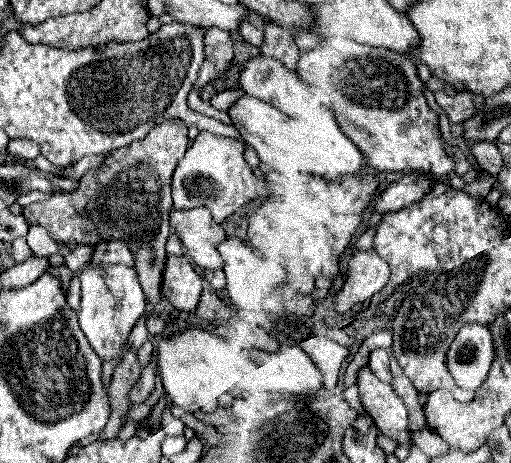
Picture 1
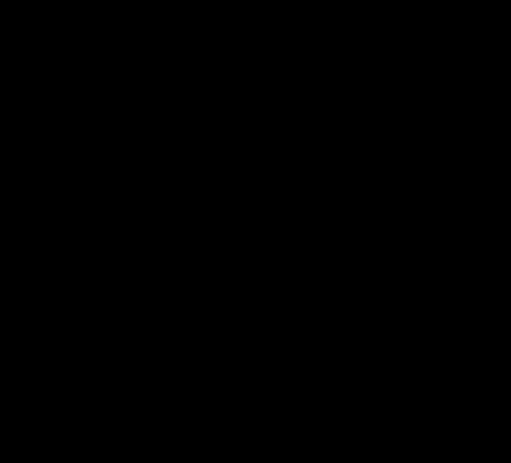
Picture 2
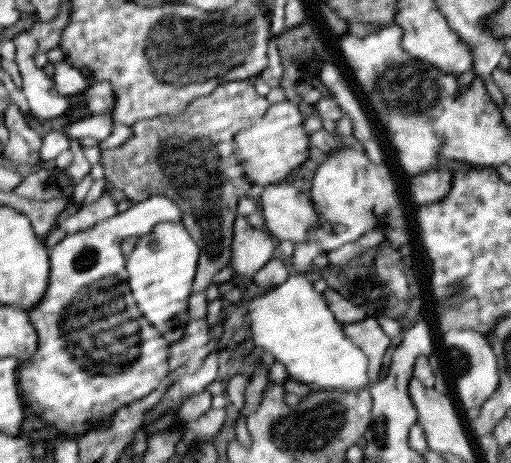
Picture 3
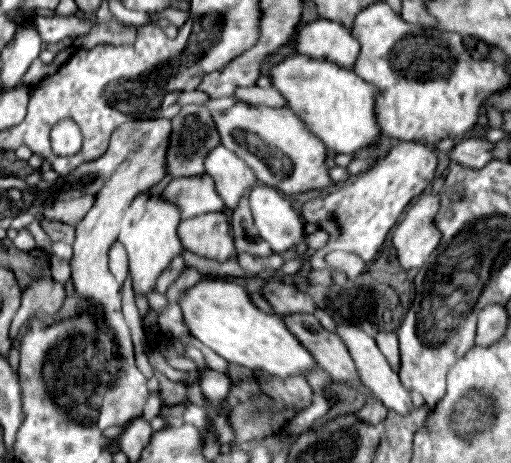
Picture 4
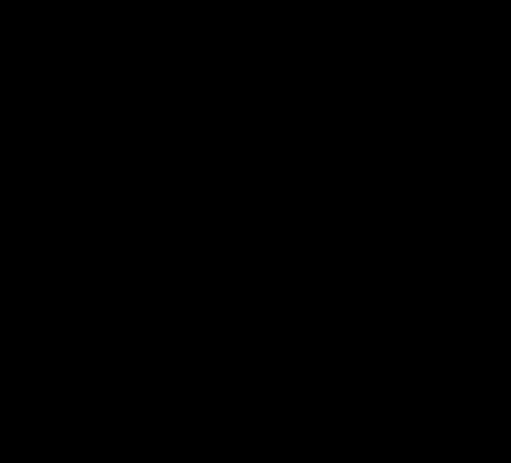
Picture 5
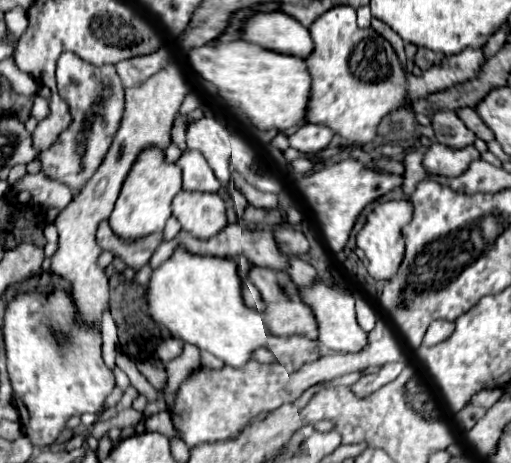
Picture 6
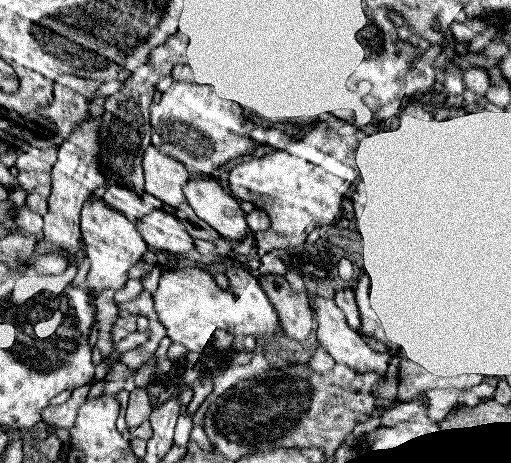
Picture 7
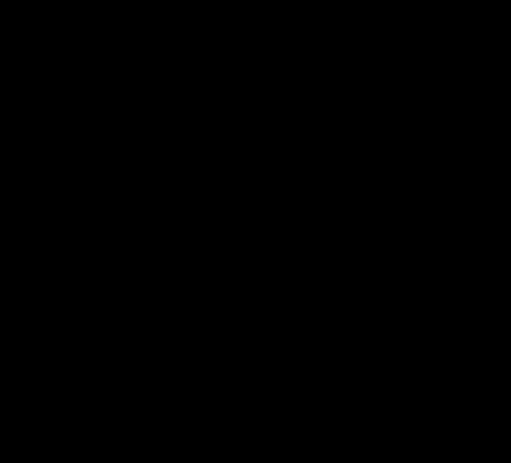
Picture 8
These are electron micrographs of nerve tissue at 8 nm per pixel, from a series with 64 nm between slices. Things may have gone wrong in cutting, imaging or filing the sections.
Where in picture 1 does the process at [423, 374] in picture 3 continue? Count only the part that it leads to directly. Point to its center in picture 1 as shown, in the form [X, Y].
[380, 360]

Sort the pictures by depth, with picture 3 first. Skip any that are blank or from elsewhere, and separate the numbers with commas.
3, 1, 7, 4, 6

